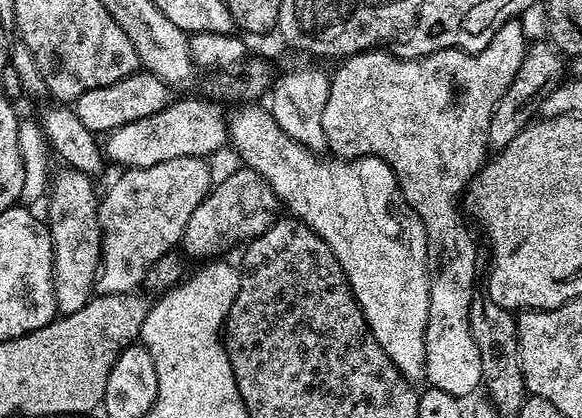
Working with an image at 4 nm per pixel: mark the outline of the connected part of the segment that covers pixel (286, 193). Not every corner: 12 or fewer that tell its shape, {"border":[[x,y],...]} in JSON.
{"border":[[270,109],[242,165],[341,264],[381,348],[427,376],[427,229],[386,165],[320,156]]}

